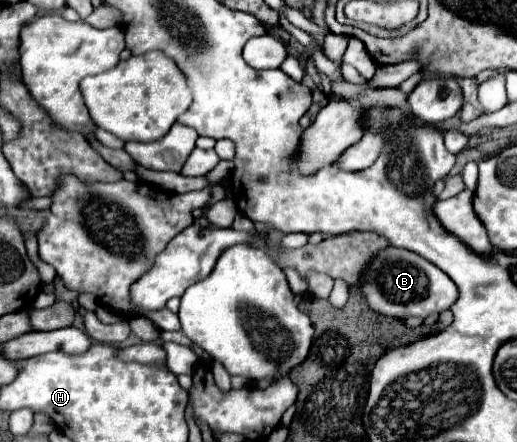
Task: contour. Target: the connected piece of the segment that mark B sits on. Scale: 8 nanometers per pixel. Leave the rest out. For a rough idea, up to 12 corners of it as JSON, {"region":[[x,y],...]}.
{"region":[[392,245],[358,289],[372,311],[428,317],[458,297],[454,281]]}

